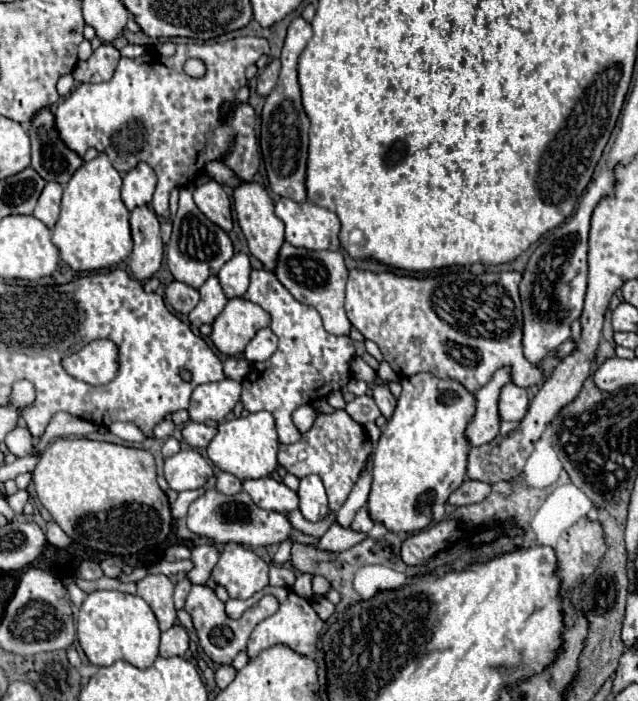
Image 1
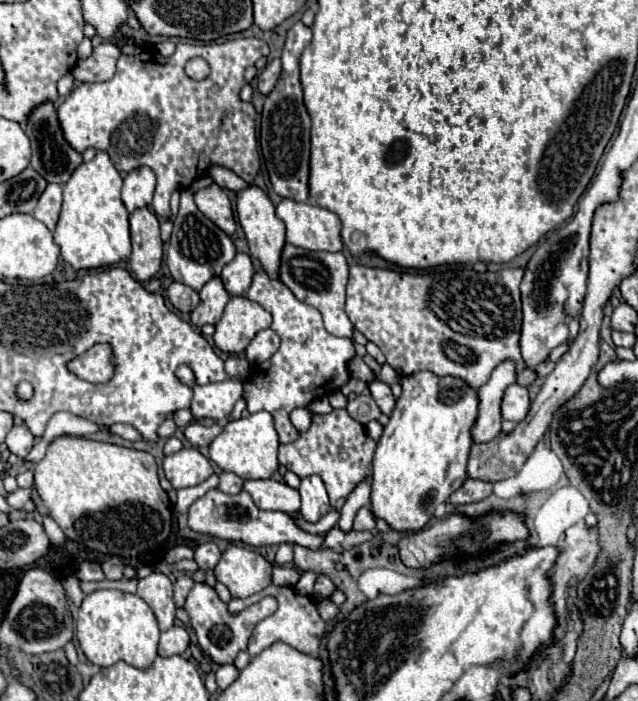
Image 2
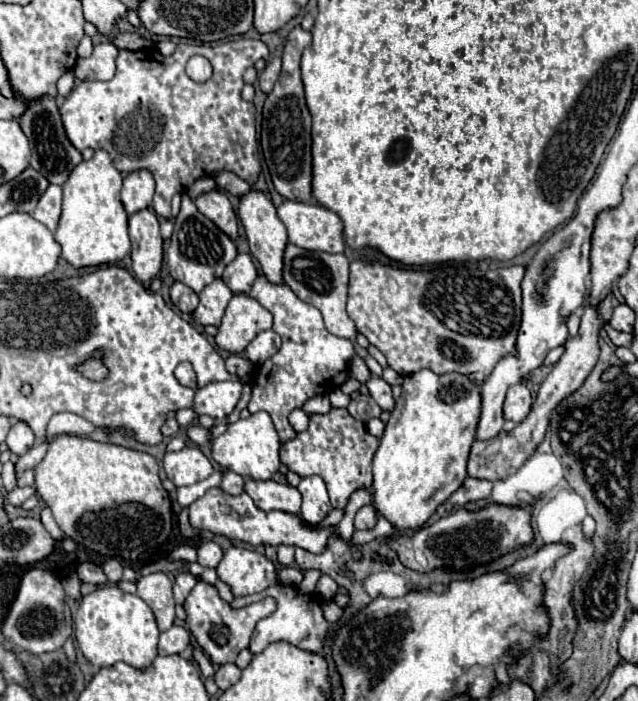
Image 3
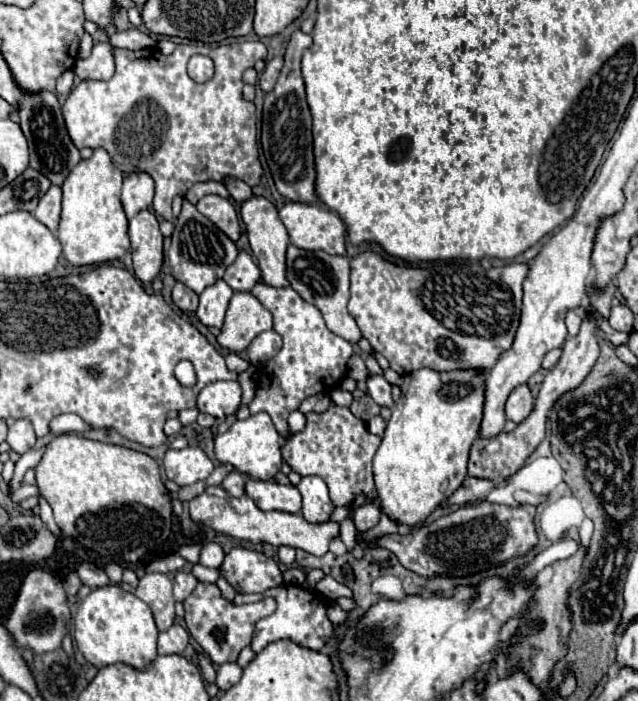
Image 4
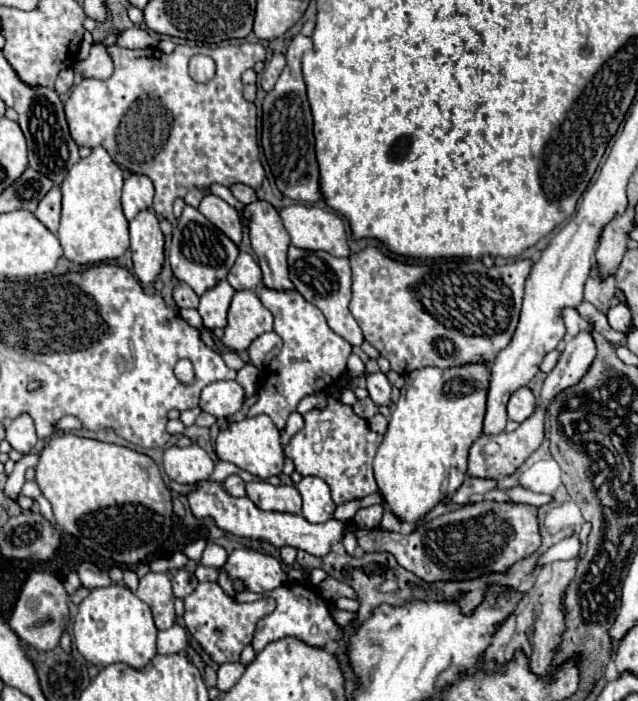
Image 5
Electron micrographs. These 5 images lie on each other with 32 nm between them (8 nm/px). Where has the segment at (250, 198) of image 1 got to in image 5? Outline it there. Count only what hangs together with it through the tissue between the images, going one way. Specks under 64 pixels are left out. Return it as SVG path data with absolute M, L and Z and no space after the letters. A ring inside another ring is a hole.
M254 200L244 206L242 216L248 220L248 234L252 250L258 258L260 270L262 270L262 284L274 290L290 290L294 288L288 278L288 266L286 266L286 250L290 246L290 236L286 228L282 226L282 220L278 218L278 210L266 202L266 200Z

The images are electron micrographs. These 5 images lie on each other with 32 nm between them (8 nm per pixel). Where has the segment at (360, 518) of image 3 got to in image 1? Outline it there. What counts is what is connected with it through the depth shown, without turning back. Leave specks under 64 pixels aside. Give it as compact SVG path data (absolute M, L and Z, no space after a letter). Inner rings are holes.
M366 508L358 510L356 516L354 516L354 520L352 520L352 524L350 524L350 528L354 532L364 532L364 534L368 534L372 530L372 526L374 526L374 522L370 522L370 516L366 514Z

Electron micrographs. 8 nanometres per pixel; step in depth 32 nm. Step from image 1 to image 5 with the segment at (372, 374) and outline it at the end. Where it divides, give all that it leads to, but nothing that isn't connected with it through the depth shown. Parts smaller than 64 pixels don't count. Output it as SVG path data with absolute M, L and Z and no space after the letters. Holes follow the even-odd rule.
M352 354L352 356L348 358L348 374L350 374L352 378L362 378L362 376L366 374L366 368L364 368L362 360L360 360L356 354Z

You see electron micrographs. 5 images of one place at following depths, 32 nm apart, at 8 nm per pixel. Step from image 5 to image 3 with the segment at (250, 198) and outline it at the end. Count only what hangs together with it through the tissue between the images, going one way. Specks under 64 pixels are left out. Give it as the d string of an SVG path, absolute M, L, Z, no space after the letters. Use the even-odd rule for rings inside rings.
M216 172L214 174L214 180L216 180L216 184L220 186L220 188L224 188L224 190L228 190L230 194L234 194L234 196L242 196L242 194L246 194L246 190L250 190L250 186L242 180L242 178L238 178L236 174L232 174L232 172Z

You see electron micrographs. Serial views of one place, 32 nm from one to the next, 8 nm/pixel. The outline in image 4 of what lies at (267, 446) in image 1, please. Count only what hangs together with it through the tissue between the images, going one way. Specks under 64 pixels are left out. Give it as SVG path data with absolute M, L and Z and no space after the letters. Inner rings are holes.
M266 412L252 414L246 420L234 422L224 434L214 440L214 456L220 464L230 464L236 472L252 476L254 480L272 480L282 466L280 454L280 434L274 430L274 424Z

